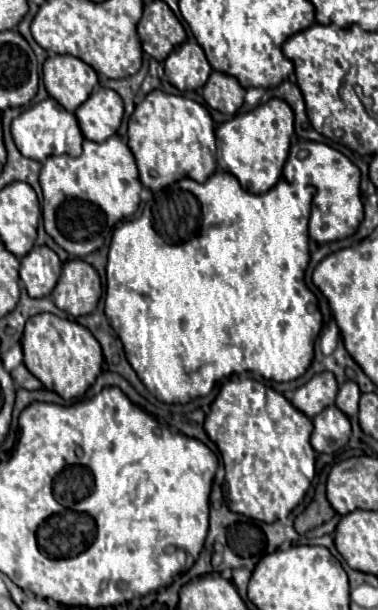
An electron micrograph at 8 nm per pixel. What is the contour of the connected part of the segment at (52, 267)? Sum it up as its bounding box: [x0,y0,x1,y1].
[20,246,62,298]

